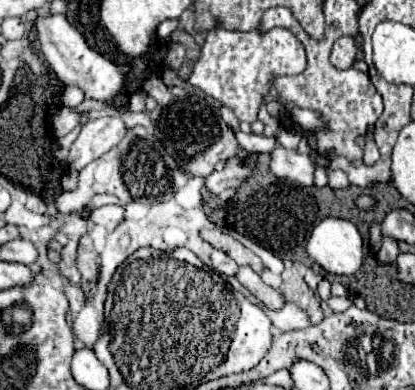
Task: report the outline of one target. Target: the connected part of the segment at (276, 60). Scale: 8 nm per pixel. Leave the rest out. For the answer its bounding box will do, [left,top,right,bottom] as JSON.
[189,28,307,124]

